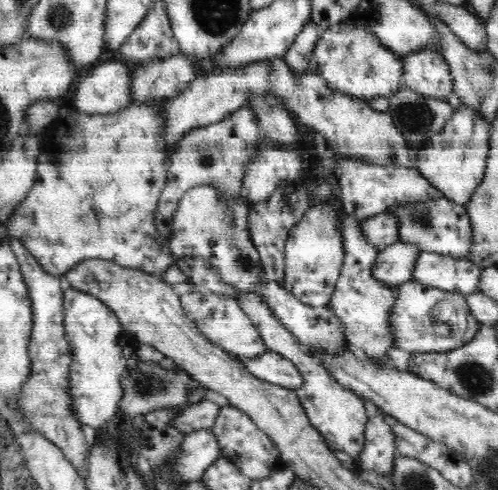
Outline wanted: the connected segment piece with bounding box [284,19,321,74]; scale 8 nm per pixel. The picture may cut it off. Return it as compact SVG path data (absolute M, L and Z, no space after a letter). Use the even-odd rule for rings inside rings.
M310 19L303 27L287 54L286 63L293 68L294 72L310 71L310 60L313 56L317 41L321 38L316 23Z

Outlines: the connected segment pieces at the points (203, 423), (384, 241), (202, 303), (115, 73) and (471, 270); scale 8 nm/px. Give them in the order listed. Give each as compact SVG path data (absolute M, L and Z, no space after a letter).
M205 398L205 400L189 404L189 407L182 408L182 411L171 420L171 426L186 435L194 430L211 428L220 409L221 407L214 401Z
M390 212L380 213L359 221L360 232L367 244L375 246L380 252L393 245L398 236L398 221Z
M194 289L193 292L185 293L181 296L181 305L186 316L198 326L198 331L202 335L235 358L254 358L268 349L260 336L258 328L246 316L238 300L223 294L208 291L200 292Z
M97 62L96 66L94 66L94 70L90 72L90 74L86 74L82 80L80 80L80 84L78 84L78 88L76 88L76 94L74 94L74 106L76 106L76 110L80 110L80 112L86 112L88 115L108 115L113 113L118 113L124 111L131 102L131 93L128 91L130 87L130 71L132 66L126 66L124 62Z
M420 252L412 269L415 281L447 293L467 295L479 290L482 268L466 258Z

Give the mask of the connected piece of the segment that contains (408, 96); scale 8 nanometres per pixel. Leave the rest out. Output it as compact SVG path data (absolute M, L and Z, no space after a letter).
M401 89L394 95L389 96L390 109L388 113L391 115L392 124L401 136L401 140L410 147L423 149L427 146L428 140L438 132L442 132L442 128L453 118L455 112L455 104L451 100L440 100L434 97L420 95L409 89Z

